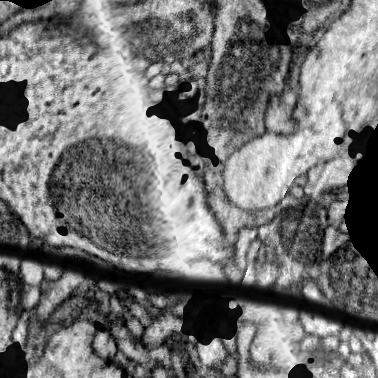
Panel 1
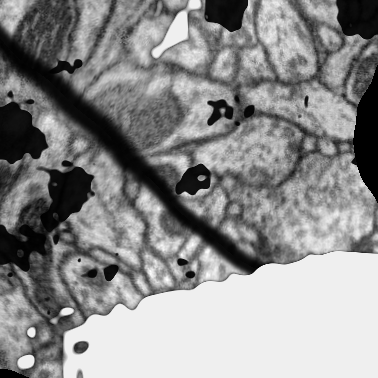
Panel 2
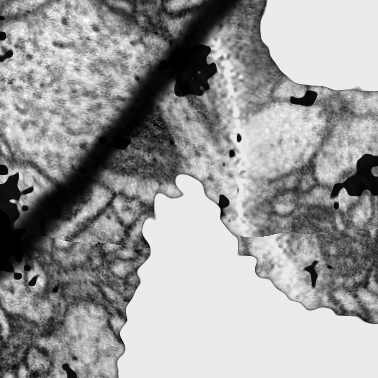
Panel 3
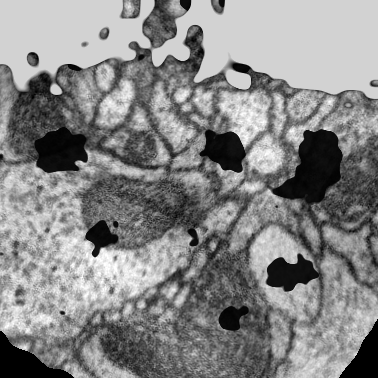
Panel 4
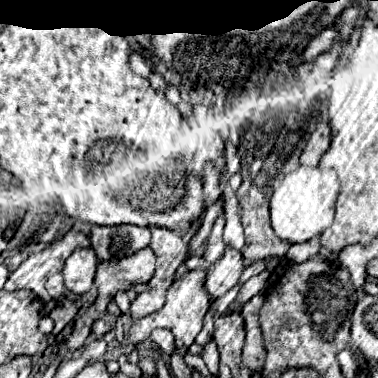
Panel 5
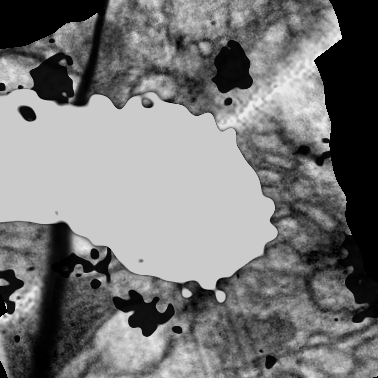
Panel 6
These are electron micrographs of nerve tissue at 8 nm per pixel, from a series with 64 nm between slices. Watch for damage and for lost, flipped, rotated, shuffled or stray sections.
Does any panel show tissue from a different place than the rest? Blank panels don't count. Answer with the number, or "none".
2

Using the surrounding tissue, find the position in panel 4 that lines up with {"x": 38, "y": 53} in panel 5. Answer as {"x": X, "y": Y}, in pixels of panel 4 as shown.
{"x": 11, "y": 282}

